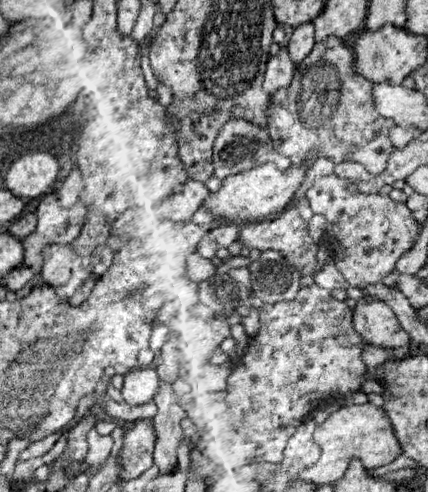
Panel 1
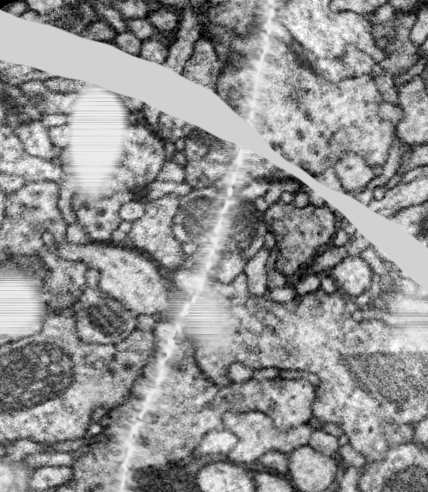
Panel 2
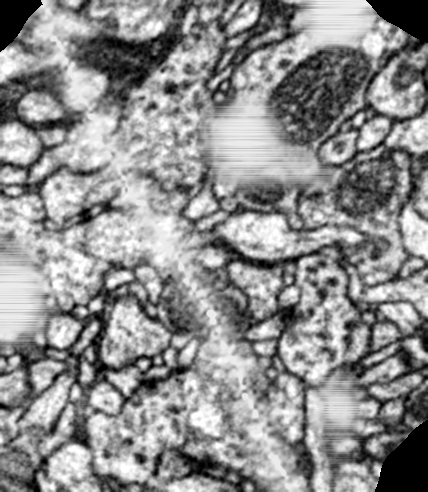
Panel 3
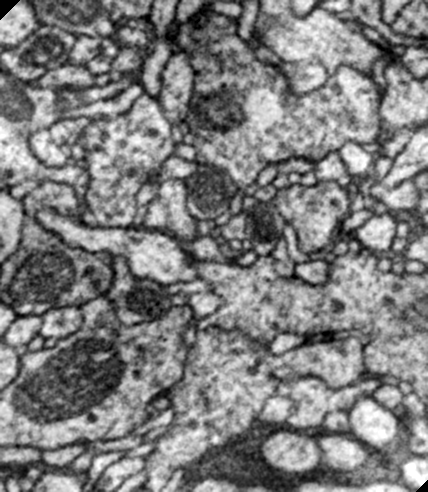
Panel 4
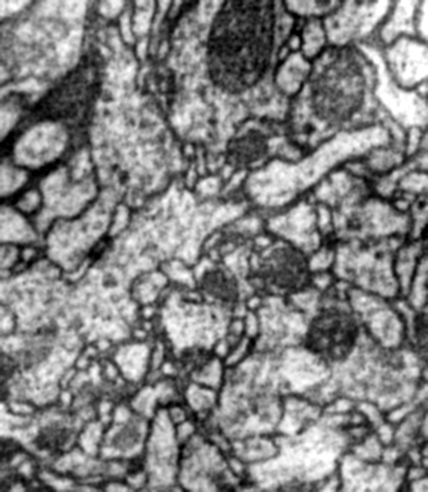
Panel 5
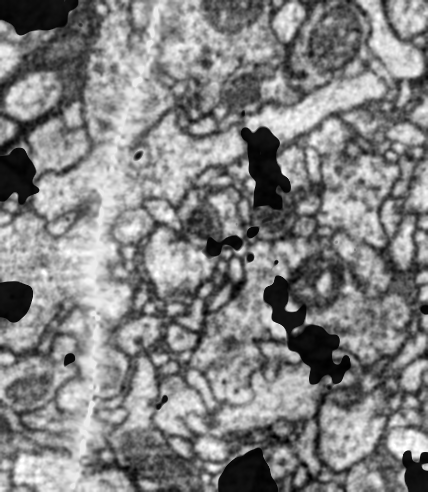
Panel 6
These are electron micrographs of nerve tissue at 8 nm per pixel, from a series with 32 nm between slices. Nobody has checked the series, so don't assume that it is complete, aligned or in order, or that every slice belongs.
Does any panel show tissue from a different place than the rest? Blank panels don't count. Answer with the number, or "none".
none

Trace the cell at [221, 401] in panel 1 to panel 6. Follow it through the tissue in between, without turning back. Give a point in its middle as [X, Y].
[178, 339]

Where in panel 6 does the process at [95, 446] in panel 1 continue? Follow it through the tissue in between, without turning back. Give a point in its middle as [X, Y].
[69, 398]

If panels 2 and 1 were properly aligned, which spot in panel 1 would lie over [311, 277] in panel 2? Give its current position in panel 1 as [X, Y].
[162, 344]

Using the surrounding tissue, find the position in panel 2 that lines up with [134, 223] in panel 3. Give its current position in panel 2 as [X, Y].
[243, 343]

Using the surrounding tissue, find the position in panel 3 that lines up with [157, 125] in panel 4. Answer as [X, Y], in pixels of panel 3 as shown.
[298, 364]

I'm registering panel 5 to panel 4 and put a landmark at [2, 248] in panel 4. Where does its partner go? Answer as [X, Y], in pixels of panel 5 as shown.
[386, 83]

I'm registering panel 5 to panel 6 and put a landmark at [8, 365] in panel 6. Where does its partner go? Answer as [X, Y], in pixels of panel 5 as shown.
[30, 414]

